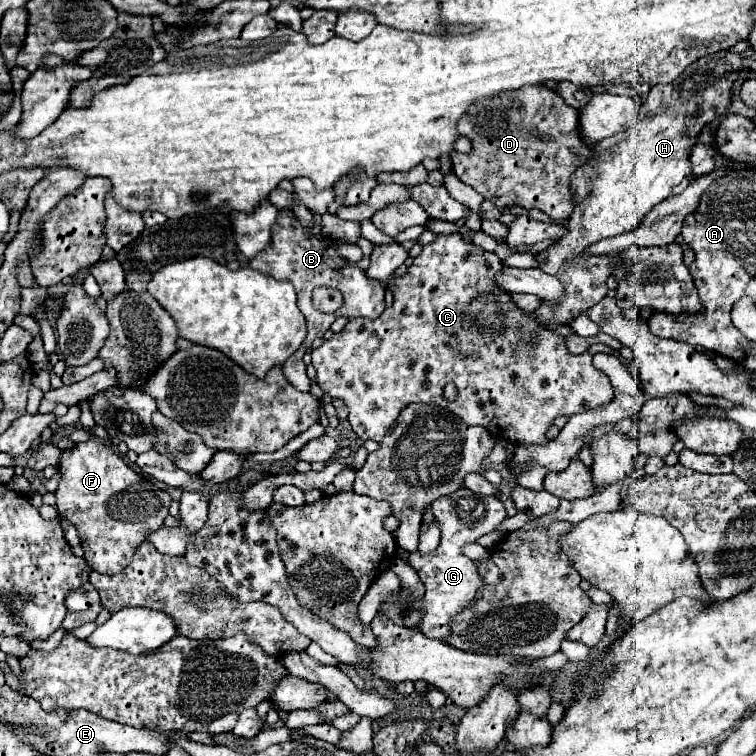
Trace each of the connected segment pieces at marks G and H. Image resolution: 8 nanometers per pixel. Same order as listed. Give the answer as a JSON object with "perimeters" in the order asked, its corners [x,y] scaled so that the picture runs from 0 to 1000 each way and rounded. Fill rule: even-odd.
{"perimeters":[[[[607,646],[594,656],[583,656],[573,664],[573,680],[583,693],[586,709],[578,729],[558,733],[553,728],[541,733],[540,743],[554,759],[562,775],[560,791],[560,817],[554,823],[554,833],[562,841],[573,841],[586,847],[594,839],[594,823],[610,810],[610,804],[623,802],[628,794],[631,780],[639,775],[639,767],[631,759],[628,743],[610,733],[612,720],[628,717],[639,706],[647,706],[663,693],[671,680],[665,667],[655,656],[634,656],[618,646]]],[[[964,66],[946,69],[911,85],[911,90],[906,90],[896,106],[861,116],[853,138],[848,138],[845,151],[827,175],[800,183],[782,196],[779,212],[755,233],[761,278],[753,286],[750,312],[739,315],[731,325],[710,336],[713,354],[731,362],[747,381],[747,397],[742,397],[742,407],[737,407],[737,413],[731,413],[731,407],[716,397],[713,407],[697,415],[713,434],[724,434],[726,429],[745,431],[742,423],[753,423],[755,429],[769,415],[776,415],[784,402],[800,394],[800,373],[808,365],[819,336],[776,339],[774,328],[790,317],[819,312],[821,307],[835,307],[843,302],[861,275],[880,265],[888,251],[914,230],[911,196],[919,190],[919,180],[935,164],[948,159],[964,140],[970,108],[959,98],[970,93],[980,93],[980,74]]]]}

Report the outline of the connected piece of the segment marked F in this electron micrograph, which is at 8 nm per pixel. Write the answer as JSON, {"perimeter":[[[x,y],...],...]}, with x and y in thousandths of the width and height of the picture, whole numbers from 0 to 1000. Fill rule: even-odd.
{"perimeter":[[[118,579],[115,585],[83,595],[78,624],[81,635],[73,648],[75,675],[102,698],[112,728],[112,743],[120,754],[134,759],[160,757],[194,704],[210,701],[224,680],[226,656],[200,643],[197,635],[184,632],[187,627],[173,622],[149,593],[136,590],[131,579]]]}

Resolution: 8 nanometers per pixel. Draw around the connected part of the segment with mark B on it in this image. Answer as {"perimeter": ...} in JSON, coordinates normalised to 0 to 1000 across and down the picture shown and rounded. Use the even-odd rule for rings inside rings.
{"perimeter":[[[369,278],[366,286],[366,302],[361,302],[361,317],[358,325],[353,325],[351,331],[345,331],[335,344],[329,344],[329,354],[343,357],[348,362],[358,362],[366,370],[382,370],[390,378],[393,394],[396,394],[396,410],[401,413],[401,418],[406,421],[406,447],[398,455],[398,460],[374,481],[374,492],[377,500],[390,511],[390,513],[409,513],[411,503],[406,500],[403,492],[403,481],[401,481],[401,468],[406,466],[406,460],[414,455],[414,450],[427,447],[427,442],[435,437],[435,431],[448,421],[456,418],[459,423],[467,421],[499,421],[504,418],[504,413],[509,410],[509,381],[504,376],[499,376],[499,370],[488,370],[488,365],[483,365],[483,357],[478,357],[472,349],[459,347],[456,341],[448,339],[446,325],[438,325],[440,317],[433,310],[411,310],[411,302],[403,302],[388,283],[388,278]],[[422,378],[438,378],[446,381],[454,389],[456,402],[443,413],[443,415],[425,415],[414,410],[411,402],[411,386],[414,381]]]}

